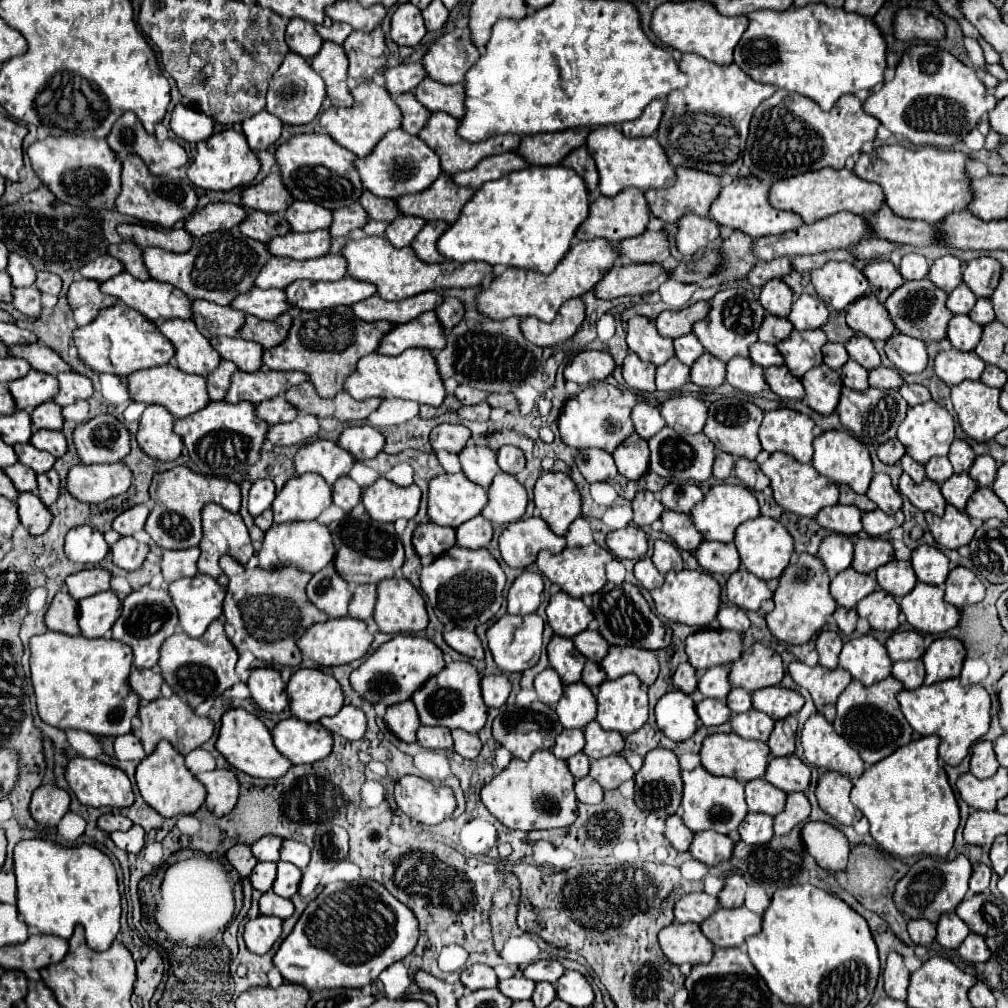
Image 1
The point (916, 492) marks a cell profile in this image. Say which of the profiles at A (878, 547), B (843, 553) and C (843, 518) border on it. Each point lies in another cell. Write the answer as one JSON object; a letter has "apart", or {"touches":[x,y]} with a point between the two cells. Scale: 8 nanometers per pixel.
{"A":"apart","B":"apart","C":"apart"}

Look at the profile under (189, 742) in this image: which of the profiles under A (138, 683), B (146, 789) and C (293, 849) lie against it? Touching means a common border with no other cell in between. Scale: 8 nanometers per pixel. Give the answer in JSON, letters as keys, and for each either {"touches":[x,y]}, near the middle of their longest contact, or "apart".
{"A":{"touches":[152,700]},"B":{"touches":[170,745]},"C":"apart"}

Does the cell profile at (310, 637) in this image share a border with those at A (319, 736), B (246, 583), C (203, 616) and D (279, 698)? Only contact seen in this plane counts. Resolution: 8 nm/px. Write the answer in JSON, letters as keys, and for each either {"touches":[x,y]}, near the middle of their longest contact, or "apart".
{"A":"apart","B":{"touches":[302,634]},"C":"apart","D":"apart"}

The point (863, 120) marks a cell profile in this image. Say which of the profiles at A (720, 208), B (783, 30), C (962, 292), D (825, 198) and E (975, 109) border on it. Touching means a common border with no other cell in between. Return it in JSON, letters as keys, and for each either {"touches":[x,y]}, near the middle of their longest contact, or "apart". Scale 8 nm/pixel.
{"A":{"touches":[761,179]},"B":{"touches":[816,101]},"C":"apart","D":{"touches":[808,171]},"E":{"touches":[870,114]}}

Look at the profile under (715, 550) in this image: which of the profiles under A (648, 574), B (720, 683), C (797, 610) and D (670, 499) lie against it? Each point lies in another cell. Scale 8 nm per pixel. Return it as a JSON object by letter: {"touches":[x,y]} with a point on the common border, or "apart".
{"A":"apart","B":"apart","C":"apart","D":"apart"}

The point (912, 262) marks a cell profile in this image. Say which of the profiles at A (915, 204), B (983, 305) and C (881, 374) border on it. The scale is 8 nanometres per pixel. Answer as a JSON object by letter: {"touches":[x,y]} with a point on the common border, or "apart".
{"A":"apart","B":"apart","C":"apart"}

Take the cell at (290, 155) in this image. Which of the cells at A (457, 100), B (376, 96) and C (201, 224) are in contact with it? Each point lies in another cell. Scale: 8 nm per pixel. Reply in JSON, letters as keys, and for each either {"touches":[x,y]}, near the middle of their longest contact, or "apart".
{"A":"apart","B":{"touches":[341,145]},"C":"apart"}

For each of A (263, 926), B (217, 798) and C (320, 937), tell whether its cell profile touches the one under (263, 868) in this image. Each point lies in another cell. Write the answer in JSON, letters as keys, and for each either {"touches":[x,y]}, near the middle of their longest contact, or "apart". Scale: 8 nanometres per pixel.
{"A":"apart","B":"apart","C":"apart"}

